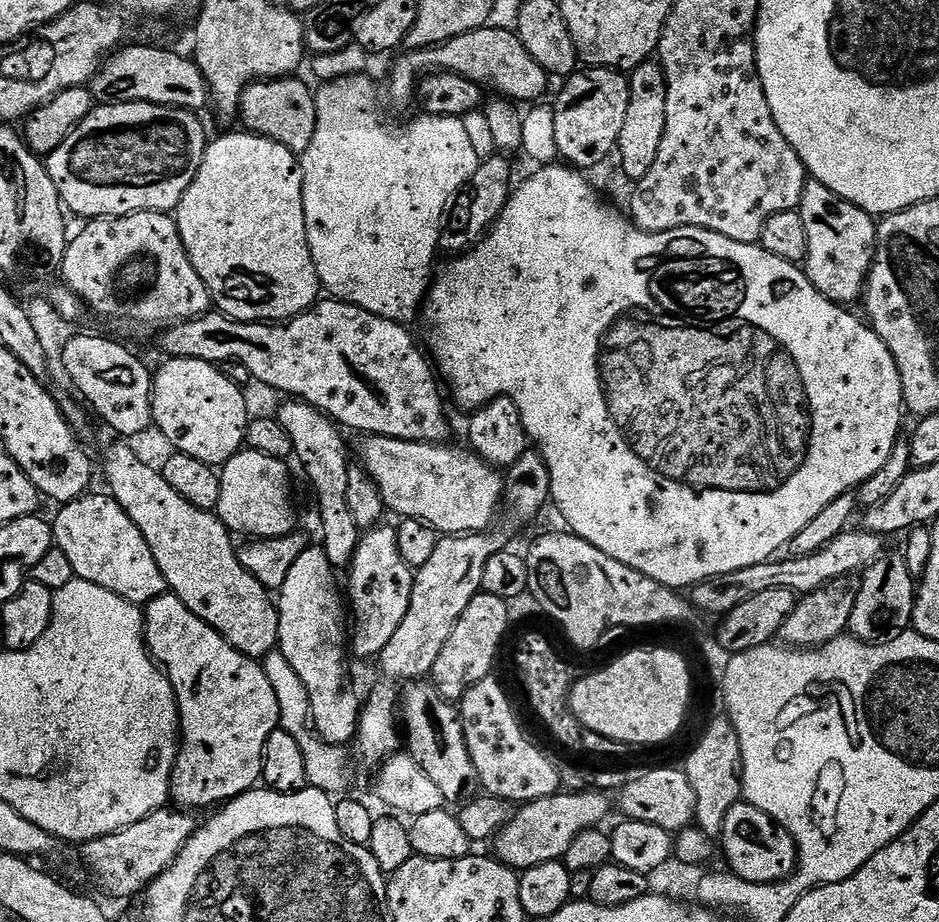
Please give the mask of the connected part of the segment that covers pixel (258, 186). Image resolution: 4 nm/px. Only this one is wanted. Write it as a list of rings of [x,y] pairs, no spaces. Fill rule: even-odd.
[[[228,132],[209,143],[204,161],[174,213],[182,246],[208,287],[213,305],[232,320],[287,322],[317,303],[322,285],[306,238],[302,170],[297,153],[253,132]]]

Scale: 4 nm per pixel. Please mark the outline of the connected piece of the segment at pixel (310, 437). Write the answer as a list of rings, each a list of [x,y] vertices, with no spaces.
[[[288,398],[283,402],[285,404],[280,408],[278,419],[286,434],[290,434],[294,460],[304,467],[304,472],[316,491],[316,504],[320,507],[320,532],[324,535],[322,547],[326,552],[326,558],[334,569],[347,569],[356,553],[362,530],[354,522],[354,517],[350,514],[350,505],[346,503],[346,474],[350,457],[348,448],[344,445],[345,433],[336,421],[325,416],[314,406],[295,398]]]

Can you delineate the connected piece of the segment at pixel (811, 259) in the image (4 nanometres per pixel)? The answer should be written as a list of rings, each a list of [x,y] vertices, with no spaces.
[[[813,179],[804,186],[798,211],[802,222],[806,222],[808,281],[835,304],[852,306],[855,300],[857,303],[864,295],[864,285],[868,283],[868,272],[876,253],[877,221],[869,212],[846,202],[834,194],[834,190]]]

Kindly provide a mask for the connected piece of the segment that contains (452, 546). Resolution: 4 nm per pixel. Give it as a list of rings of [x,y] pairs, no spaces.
[[[496,531],[487,534],[445,535],[438,542],[430,562],[415,569],[410,610],[406,610],[402,626],[398,626],[394,638],[386,642],[378,657],[380,668],[386,675],[393,676],[399,682],[411,682],[431,673],[434,662],[438,662],[438,654],[442,654],[442,646],[446,646],[446,638],[450,638],[458,618],[462,618],[462,610],[470,606],[480,591],[482,570],[486,570],[486,562],[494,554],[509,547],[507,534]]]

